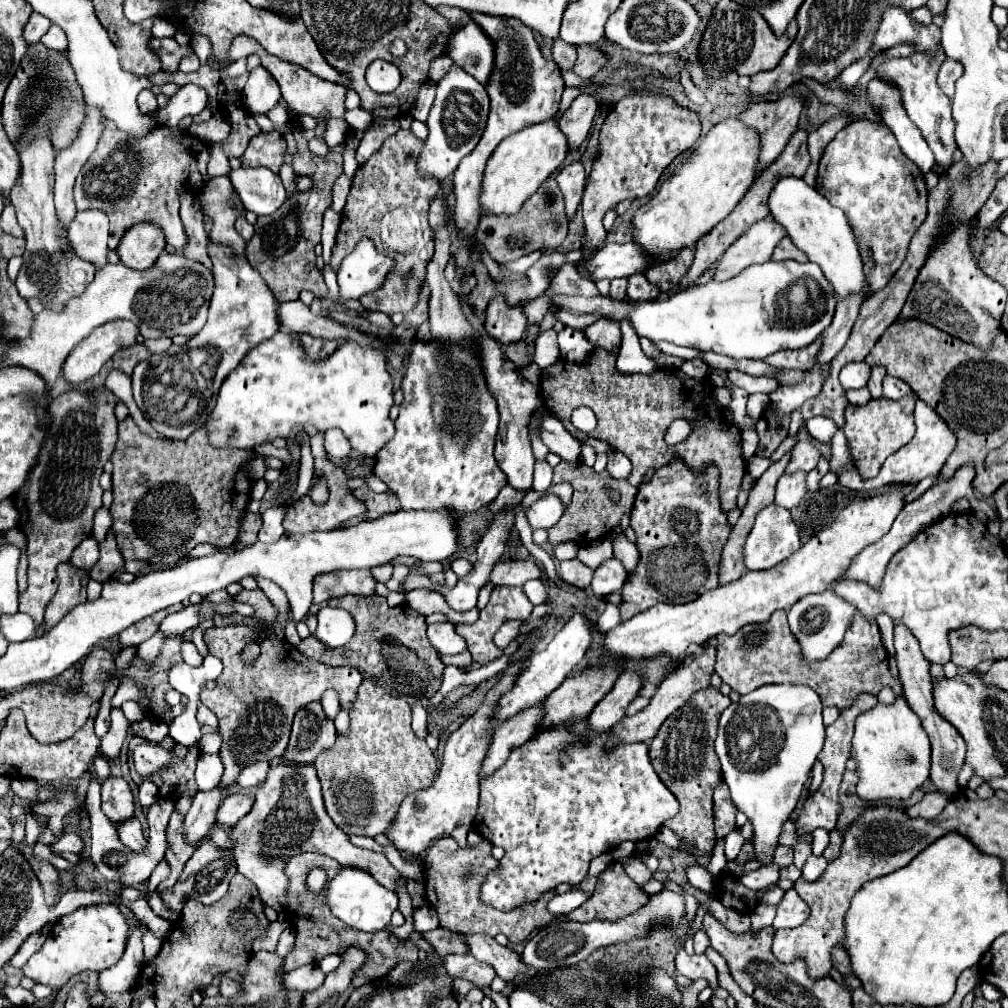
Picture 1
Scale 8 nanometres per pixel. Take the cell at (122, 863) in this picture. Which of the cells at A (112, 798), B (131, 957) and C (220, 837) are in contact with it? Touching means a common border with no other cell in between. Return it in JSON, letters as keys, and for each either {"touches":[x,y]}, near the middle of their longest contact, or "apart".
{"A":{"touches":[101,808]},"B":"apart","C":"apart"}

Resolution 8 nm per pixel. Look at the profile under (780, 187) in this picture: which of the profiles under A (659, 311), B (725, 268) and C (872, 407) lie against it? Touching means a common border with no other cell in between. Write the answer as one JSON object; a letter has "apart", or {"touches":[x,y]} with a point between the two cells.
{"A":{"touches":[825,277]},"B":{"touches":[779,225]},"C":"apart"}

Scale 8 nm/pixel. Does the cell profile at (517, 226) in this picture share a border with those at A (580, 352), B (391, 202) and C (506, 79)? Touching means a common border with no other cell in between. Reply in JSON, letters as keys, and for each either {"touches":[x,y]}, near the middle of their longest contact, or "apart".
{"A":"apart","B":"apart","C":{"touches":[475,228]}}

